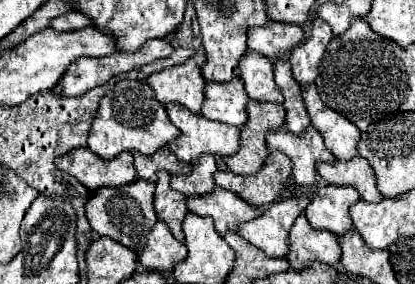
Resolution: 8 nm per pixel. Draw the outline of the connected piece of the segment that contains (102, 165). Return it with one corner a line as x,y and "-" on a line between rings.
77,148
55,158
55,166
75,176
91,192
105,186
125,186
137,180
131,152
123,152
113,160
103,160
95,156
89,148

